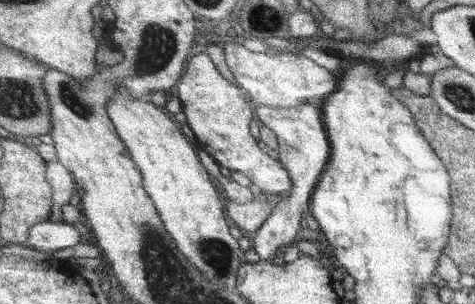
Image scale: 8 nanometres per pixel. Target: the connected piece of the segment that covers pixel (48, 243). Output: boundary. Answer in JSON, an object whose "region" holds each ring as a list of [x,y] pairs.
{"region":[[[70,222],[36,223],[29,230],[27,246],[39,251],[59,251],[81,243],[81,227]]]}

